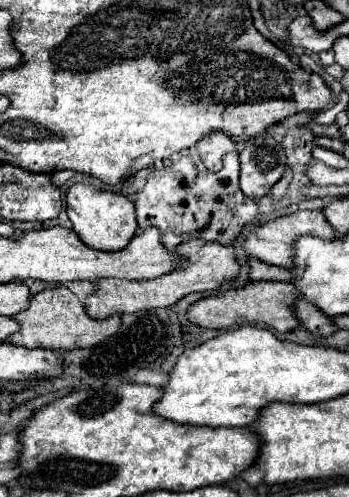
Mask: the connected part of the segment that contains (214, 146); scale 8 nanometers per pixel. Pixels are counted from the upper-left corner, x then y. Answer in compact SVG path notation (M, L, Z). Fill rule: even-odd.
M217 131L217 133L209 133L207 137L203 137L203 139L197 143L197 147L199 147L199 157L201 157L201 161L203 161L205 167L211 169L211 171L219 171L219 169L221 169L221 157L223 157L225 153L237 149L235 143L231 141L231 137L227 137L225 133L219 133L219 131Z

